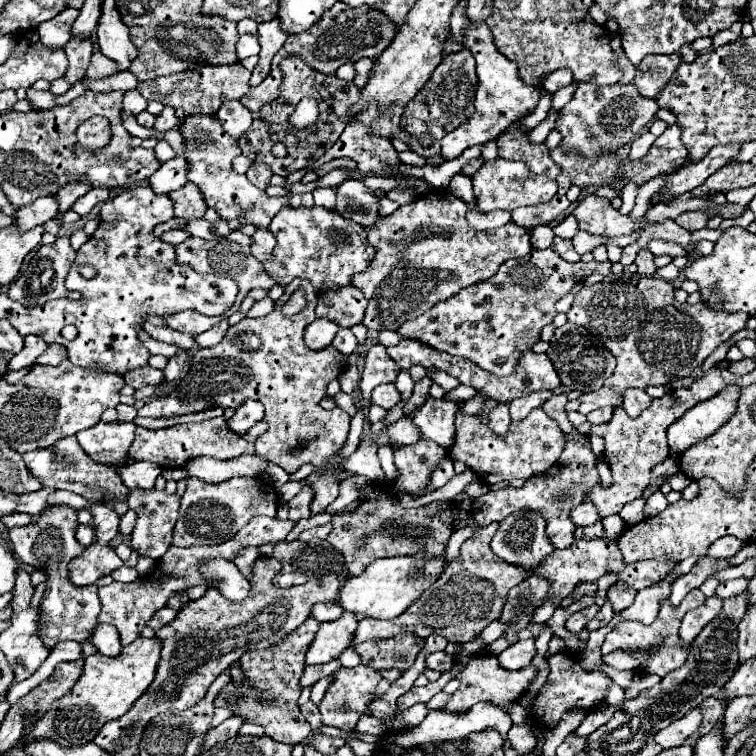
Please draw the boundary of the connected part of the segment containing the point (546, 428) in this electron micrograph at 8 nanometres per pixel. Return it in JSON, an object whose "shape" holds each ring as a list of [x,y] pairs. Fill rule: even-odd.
{"shape":[[[542,408],[532,410],[520,422],[513,422],[509,431],[503,436],[496,436],[478,418],[458,412],[456,438],[450,448],[450,456],[452,460],[460,460],[468,468],[472,468],[487,484],[496,484],[504,480],[509,473],[512,473],[512,476],[508,476],[508,480],[514,480],[514,478],[530,478],[546,472],[564,452],[564,444],[566,444],[566,438],[558,422],[546,416]],[[490,474],[498,474],[498,476],[490,476]]]}

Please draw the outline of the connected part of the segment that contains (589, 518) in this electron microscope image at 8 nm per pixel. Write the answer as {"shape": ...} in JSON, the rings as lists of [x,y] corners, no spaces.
{"shape":[[[590,500],[582,502],[580,506],[576,506],[570,516],[572,516],[576,526],[588,526],[588,524],[596,524],[600,520],[600,514],[598,514],[596,506]]]}

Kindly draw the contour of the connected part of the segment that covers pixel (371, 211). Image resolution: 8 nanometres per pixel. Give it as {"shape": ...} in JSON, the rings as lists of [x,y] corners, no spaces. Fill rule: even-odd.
{"shape":[[[344,180],[338,188],[336,212],[362,226],[372,226],[378,220],[378,198],[360,180]]]}

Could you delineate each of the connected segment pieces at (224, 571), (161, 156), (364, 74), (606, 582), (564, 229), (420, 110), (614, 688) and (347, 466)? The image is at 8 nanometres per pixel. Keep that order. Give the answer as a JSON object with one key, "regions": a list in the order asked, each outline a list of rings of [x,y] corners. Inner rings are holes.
{"regions":[[[[208,560],[200,566],[200,570],[204,572],[204,576],[212,576],[212,580],[220,580],[220,592],[224,594],[224,598],[228,600],[244,600],[250,592],[250,584],[248,580],[240,574],[240,570],[236,568],[234,562],[228,560]]],[[[158,142],[156,148],[154,148],[154,152],[156,152],[156,158],[160,160],[160,164],[168,162],[170,158],[174,158],[174,150],[172,150],[170,144],[166,144],[166,142]]],[[[362,58],[354,64],[356,68],[356,76],[354,76],[354,84],[364,88],[364,80],[368,80],[368,72],[372,70],[372,58]]],[[[607,573],[604,576],[602,576],[600,579],[598,579],[597,584],[598,584],[598,597],[595,600],[595,603],[602,607],[605,598],[607,595],[607,590],[610,585],[613,584],[613,582],[616,582],[616,576],[612,573]]],[[[574,214],[566,216],[566,218],[554,228],[554,232],[556,232],[556,236],[560,236],[560,238],[574,238],[574,234],[578,232],[578,220],[576,220],[576,216],[574,216]]],[[[462,48],[460,52],[454,52],[452,56],[446,56],[440,62],[440,66],[434,70],[434,74],[430,76],[428,84],[424,84],[424,88],[404,106],[404,116],[402,116],[400,124],[406,132],[412,134],[412,140],[408,142],[410,150],[418,152],[424,158],[440,154],[442,136],[452,132],[456,126],[460,126],[474,112],[476,84],[478,84],[478,76],[476,76],[476,62],[474,62],[472,52]],[[422,134],[430,134],[434,138],[430,148],[422,148],[418,144],[418,138]]],[[[612,684],[612,686],[608,688],[608,694],[606,694],[604,702],[610,704],[610,706],[614,706],[614,704],[620,704],[622,700],[624,700],[624,688],[620,688],[618,684]]],[[[364,438],[358,446],[358,450],[344,462],[344,470],[352,474],[366,476],[372,482],[384,482],[382,466],[376,454],[376,442],[372,438]]]]}

